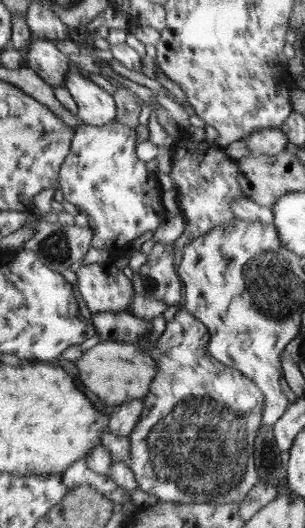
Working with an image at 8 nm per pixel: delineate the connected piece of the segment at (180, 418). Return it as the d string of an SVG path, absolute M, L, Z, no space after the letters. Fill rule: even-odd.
M184 308L176 311L175 316L168 321L166 331L160 336L155 346L148 344L150 335L146 335L137 341L138 347L142 351L147 351L158 362L158 371L152 382L150 393L145 398L144 416L141 417L140 423L137 424L132 435L129 436L131 459L127 463L133 469L139 489L150 495L157 496L160 501L180 504L215 503L216 505L231 506L233 502L242 502L241 498L245 498L245 494L257 484L257 474L253 470L253 441L260 425L261 415L263 414L265 396L260 391L259 386L252 380L249 380L248 377L233 367L223 364L208 352L208 343L211 339L212 333L208 325L201 322L192 312Z

